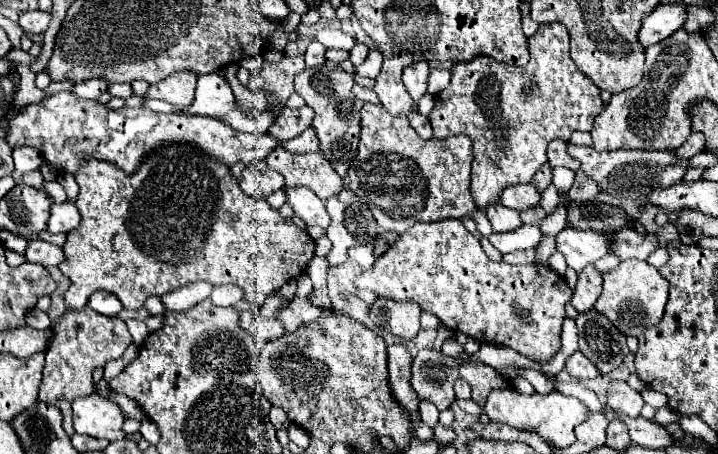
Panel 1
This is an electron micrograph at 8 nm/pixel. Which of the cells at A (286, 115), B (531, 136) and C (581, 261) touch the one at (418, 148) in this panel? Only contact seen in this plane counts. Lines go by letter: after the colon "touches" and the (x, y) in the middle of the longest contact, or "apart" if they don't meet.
A: apart
B: touches (471, 162)
C: apart

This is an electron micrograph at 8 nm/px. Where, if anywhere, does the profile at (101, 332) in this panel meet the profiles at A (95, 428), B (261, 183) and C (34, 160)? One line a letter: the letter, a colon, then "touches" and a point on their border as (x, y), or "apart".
A: touches (71, 408)
B: apart
C: apart

